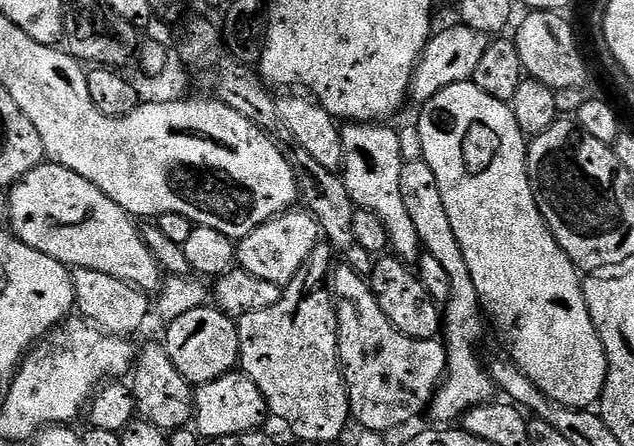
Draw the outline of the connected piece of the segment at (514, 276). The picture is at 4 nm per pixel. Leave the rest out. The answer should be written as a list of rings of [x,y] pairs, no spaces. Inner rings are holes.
[[[471,81],[448,85],[448,89],[436,93],[427,103],[421,104],[419,111],[422,111],[418,115],[418,143],[422,146],[421,158],[425,159],[432,173],[436,173],[436,185],[440,189],[440,198],[444,200],[444,208],[448,213],[449,223],[452,225],[452,233],[456,233],[460,253],[464,253],[464,265],[468,265],[468,273],[472,273],[472,285],[476,285],[478,301],[482,304],[483,312],[488,316],[489,322],[491,319],[495,329],[502,334],[502,339],[506,342],[507,349],[510,350],[509,358],[526,374],[528,381],[532,381],[532,385],[539,387],[553,403],[558,403],[562,407],[593,408],[601,400],[602,390],[606,384],[606,350],[600,341],[598,330],[594,327],[592,317],[588,313],[588,305],[584,301],[582,292],[583,280],[580,278],[580,272],[550,232],[550,227],[544,221],[534,200],[534,190],[526,168],[528,139],[523,135],[516,121],[513,106],[484,93],[484,89],[480,89]],[[470,118],[474,118],[474,131],[466,127],[470,123]]]

